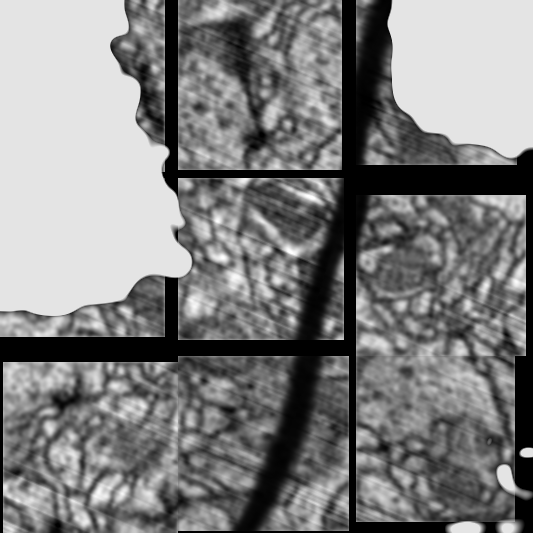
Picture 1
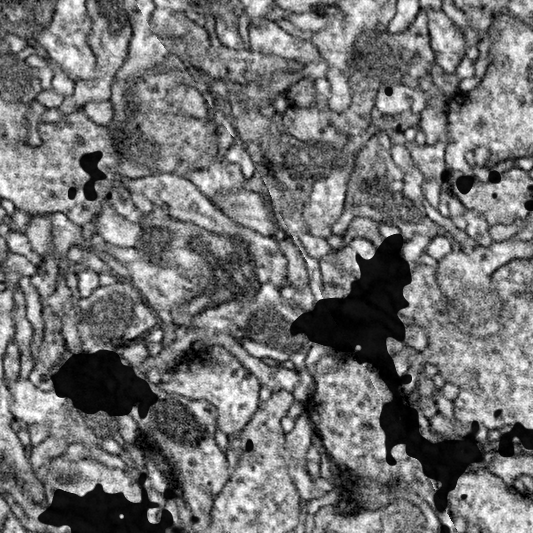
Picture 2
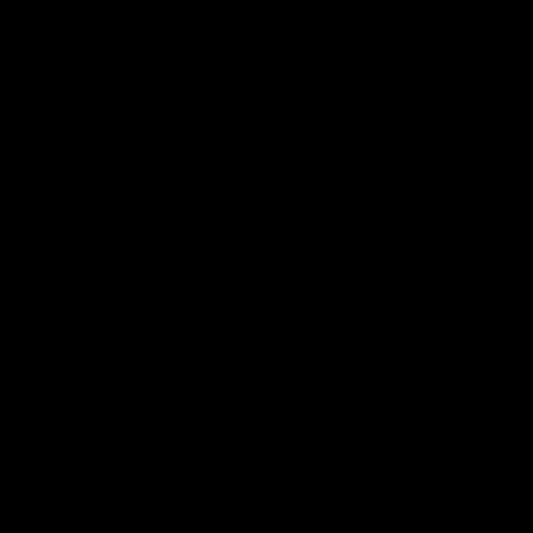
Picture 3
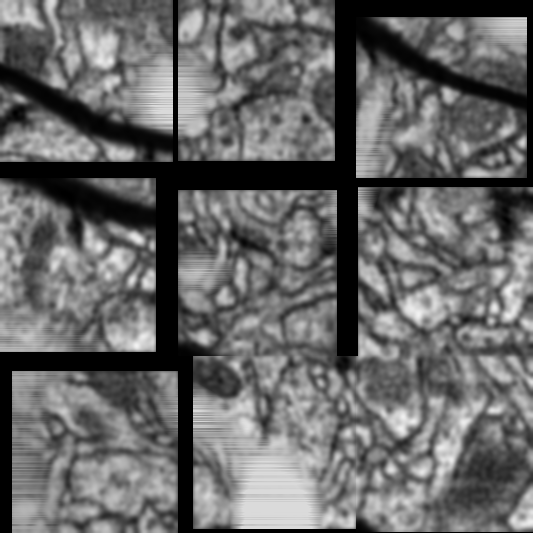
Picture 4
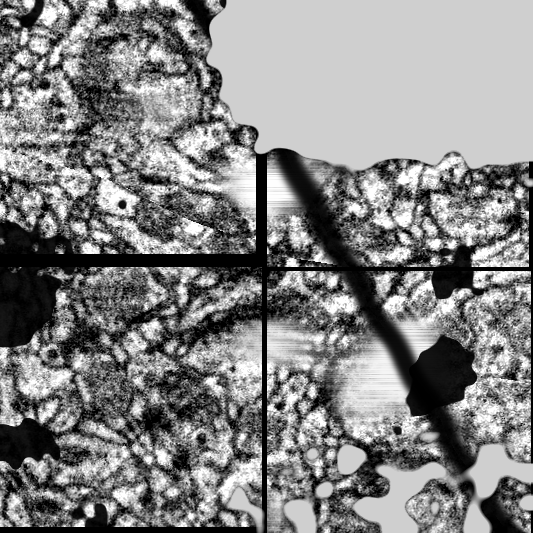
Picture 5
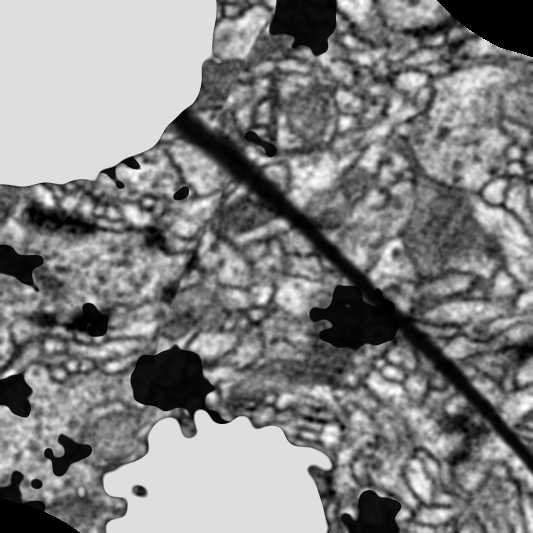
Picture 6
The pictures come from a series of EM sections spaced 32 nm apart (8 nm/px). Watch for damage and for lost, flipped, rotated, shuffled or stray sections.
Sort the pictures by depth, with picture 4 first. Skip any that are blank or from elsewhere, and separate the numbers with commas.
4, 6, 1, 2, 5

